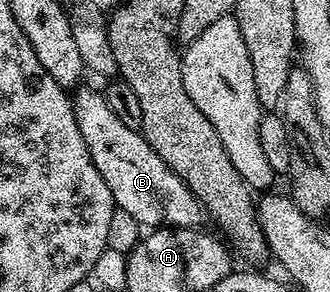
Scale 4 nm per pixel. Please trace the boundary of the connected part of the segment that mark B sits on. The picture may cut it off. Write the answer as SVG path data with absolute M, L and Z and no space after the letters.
M85 86L75 89L72 94L76 128L80 128L80 136L84 136L96 172L104 176L104 184L108 184L108 192L112 192L115 207L128 212L128 216L132 216L142 228L201 227L208 215L188 184L184 184L184 180L180 180L180 176L156 156L141 132L127 128L112 113L101 89Z

